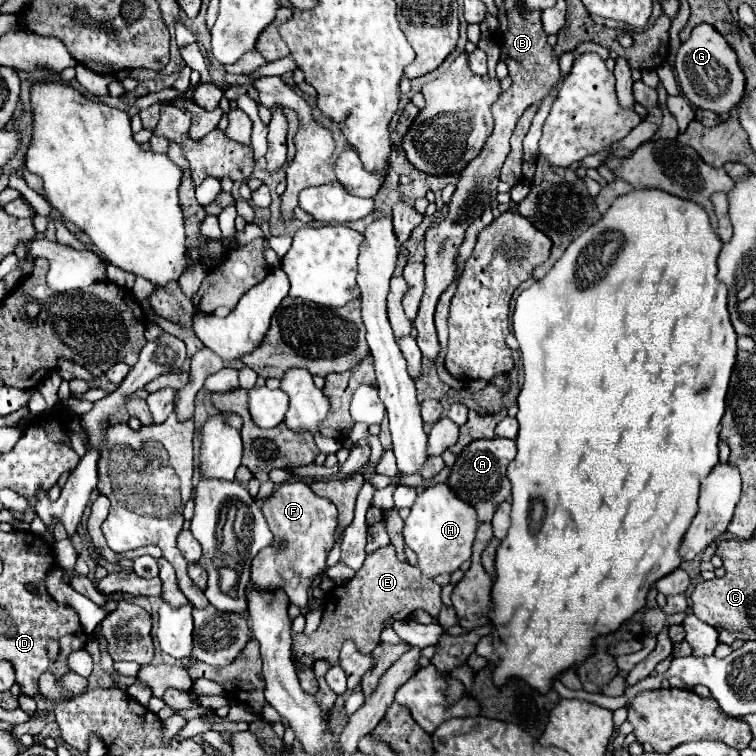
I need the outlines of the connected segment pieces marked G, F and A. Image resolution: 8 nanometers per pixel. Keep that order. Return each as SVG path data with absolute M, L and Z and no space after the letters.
M700 24L692 30L690 38L680 44L674 70L678 72L680 88L684 90L684 96L690 100L692 106L712 110L716 114L728 114L736 104L740 104L744 96L746 78L738 64L736 52L728 46L724 36L716 32L710 24Z
M294 480L284 482L272 496L262 502L262 514L274 534L274 538L286 540L284 546L276 548L274 544L264 548L252 560L252 584L262 590L276 590L282 588L290 602L304 608L308 604L308 590L317 576L322 577L319 587L324 592L329 592L334 587L333 581L327 576L326 558L330 548L334 546L336 526L338 526L338 510L336 506L316 496L306 482Z
M492 438L492 440L478 440L470 444L452 466L452 474L448 478L450 488L468 504L472 504L478 512L480 522L490 522L494 510L510 498L510 482L504 476L504 466L516 456L516 442L508 438Z

